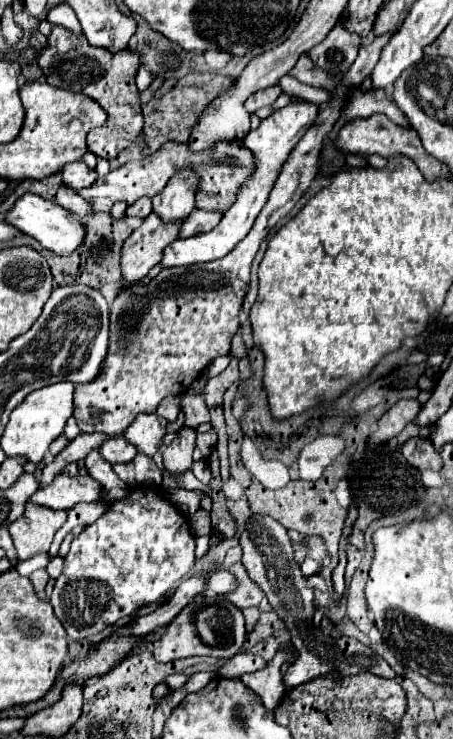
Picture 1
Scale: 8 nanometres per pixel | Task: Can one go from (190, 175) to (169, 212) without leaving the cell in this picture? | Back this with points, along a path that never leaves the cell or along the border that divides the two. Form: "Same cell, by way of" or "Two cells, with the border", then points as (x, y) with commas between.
Same cell, by way of (171, 214)

